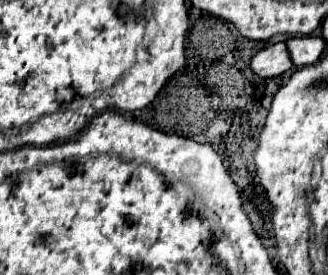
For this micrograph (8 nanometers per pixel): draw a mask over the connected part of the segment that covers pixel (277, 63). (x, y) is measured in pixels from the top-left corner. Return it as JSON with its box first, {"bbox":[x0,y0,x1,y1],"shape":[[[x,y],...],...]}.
{"bbox":[250,42,292,78],"shape":[[[278,42],[278,44],[272,44],[272,46],[260,50],[252,58],[252,64],[250,66],[262,78],[284,74],[286,70],[292,68],[292,58],[290,58],[290,52],[288,52],[286,42]]]}

